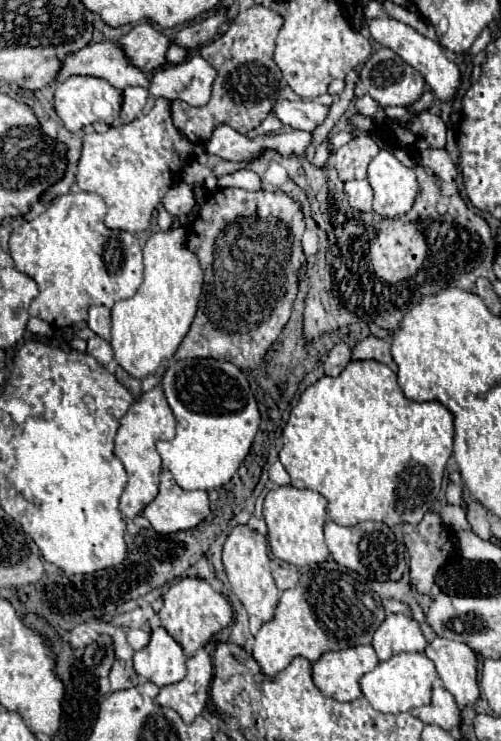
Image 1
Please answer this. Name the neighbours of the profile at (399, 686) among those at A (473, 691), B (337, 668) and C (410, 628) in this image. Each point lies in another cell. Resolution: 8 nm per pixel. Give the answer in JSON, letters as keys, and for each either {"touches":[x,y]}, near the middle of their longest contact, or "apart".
{"A":{"touches":[432,662]},"B":{"touches":[363,676]},"C":{"touches":[401,652]}}

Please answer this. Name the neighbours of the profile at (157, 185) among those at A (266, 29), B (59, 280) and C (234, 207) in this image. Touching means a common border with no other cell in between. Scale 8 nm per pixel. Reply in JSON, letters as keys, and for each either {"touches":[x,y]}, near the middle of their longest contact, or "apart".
{"A":{"touches":[179,128]},"B":{"touches":[105,214]},"C":"apart"}

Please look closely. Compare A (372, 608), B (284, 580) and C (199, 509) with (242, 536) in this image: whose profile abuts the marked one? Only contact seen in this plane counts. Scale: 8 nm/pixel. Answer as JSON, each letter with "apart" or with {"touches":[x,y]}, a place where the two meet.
{"A":{"touches":[274,611]},"B":{"touches":[274,581]},"C":"apart"}

